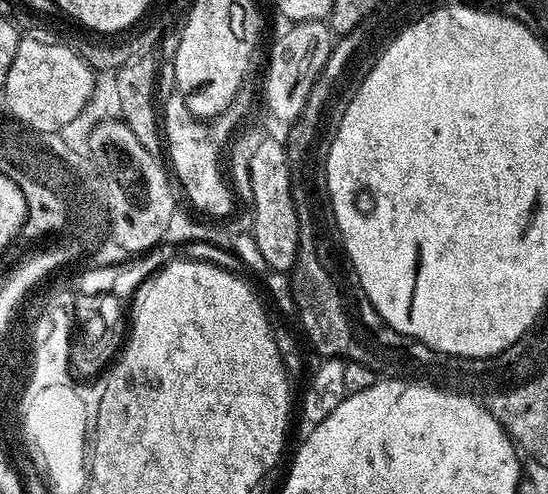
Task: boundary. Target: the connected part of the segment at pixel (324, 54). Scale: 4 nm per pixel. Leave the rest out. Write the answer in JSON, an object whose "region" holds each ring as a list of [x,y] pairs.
{"region":[[[325,21],[293,23],[287,28],[288,30],[275,40],[270,50],[264,82],[266,108],[260,114],[263,120],[272,124],[272,130],[285,136],[301,114],[313,87],[317,85],[334,45],[331,27]]]}

